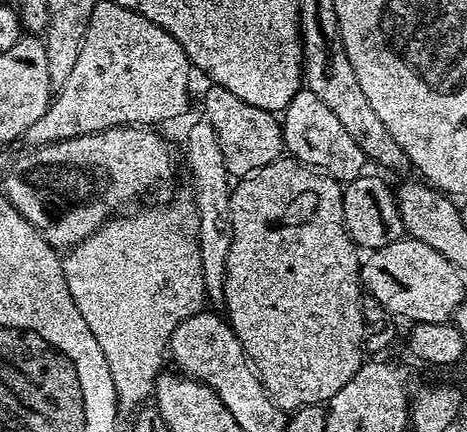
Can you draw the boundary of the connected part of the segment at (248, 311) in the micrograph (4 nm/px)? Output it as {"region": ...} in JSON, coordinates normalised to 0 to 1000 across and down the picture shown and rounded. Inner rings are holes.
{"region":[[[606,363],[582,373],[582,382],[565,382],[565,391],[542,396],[537,405],[512,412],[499,426],[493,444],[493,500],[497,502],[497,576],[488,586],[488,604],[484,606],[484,657],[480,660],[480,678],[484,697],[480,704],[480,729],[488,741],[493,757],[501,766],[501,780],[507,801],[527,810],[527,829],[535,836],[535,847],[552,861],[552,877],[565,891],[570,912],[587,935],[615,956],[627,956],[645,947],[645,942],[679,942],[683,938],[704,935],[711,919],[719,919],[719,910],[728,910],[728,900],[737,900],[737,891],[745,891],[745,882],[754,882],[754,873],[775,850],[779,838],[777,775],[782,771],[782,752],[775,743],[775,692],[779,685],[779,667],[771,653],[771,581],[760,572],[754,549],[741,535],[741,514],[737,512],[737,465],[732,463],[734,426],[715,414],[709,405],[694,396],[679,396],[675,387],[662,387],[655,377],[627,363]]]}

